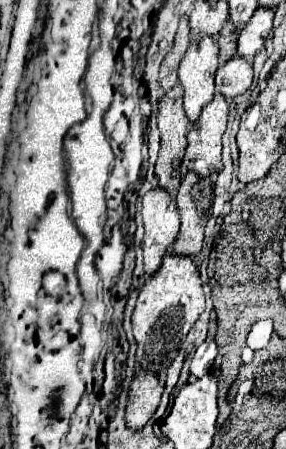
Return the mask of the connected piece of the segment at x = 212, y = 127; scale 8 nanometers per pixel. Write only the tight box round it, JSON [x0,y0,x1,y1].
[182,94,228,176]

